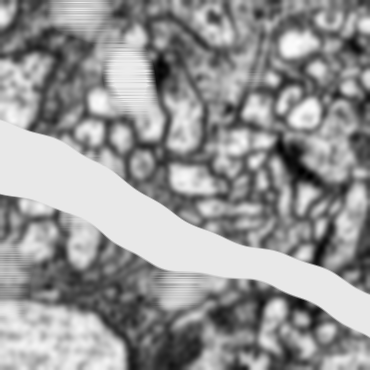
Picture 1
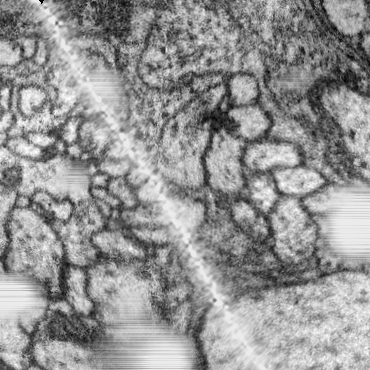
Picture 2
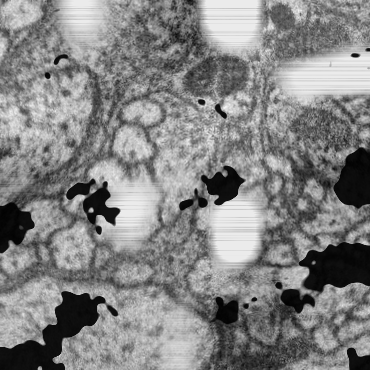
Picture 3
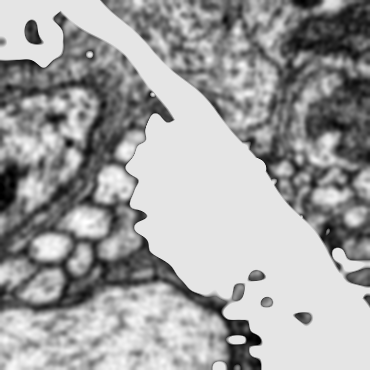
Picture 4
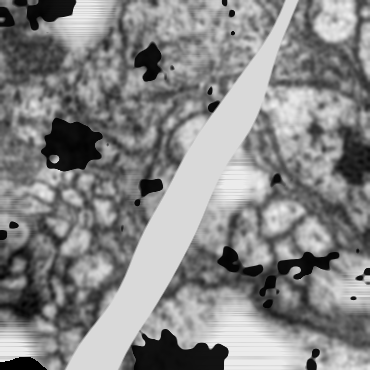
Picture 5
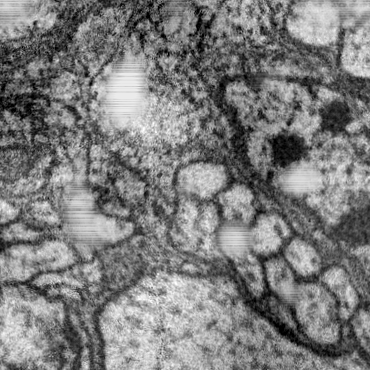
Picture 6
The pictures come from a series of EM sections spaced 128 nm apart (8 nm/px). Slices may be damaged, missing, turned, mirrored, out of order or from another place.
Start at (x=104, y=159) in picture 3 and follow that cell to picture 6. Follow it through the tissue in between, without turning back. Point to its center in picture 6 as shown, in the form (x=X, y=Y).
(x=270, y=230)

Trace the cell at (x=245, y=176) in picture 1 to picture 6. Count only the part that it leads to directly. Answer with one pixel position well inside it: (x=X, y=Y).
(x=3, y=211)

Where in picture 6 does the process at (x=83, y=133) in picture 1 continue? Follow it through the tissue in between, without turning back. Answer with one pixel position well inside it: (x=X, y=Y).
(x=304, y=259)

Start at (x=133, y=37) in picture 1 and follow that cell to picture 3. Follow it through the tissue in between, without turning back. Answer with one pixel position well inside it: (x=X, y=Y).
(x=140, y=110)

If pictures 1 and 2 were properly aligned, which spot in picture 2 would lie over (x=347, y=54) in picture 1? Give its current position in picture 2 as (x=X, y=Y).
(x=28, y=67)

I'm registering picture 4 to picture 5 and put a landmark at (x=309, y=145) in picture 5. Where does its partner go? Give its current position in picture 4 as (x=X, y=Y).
(x=64, y=152)

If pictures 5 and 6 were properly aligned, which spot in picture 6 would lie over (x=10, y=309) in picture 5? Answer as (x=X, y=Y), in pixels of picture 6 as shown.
(x=31, y=315)

